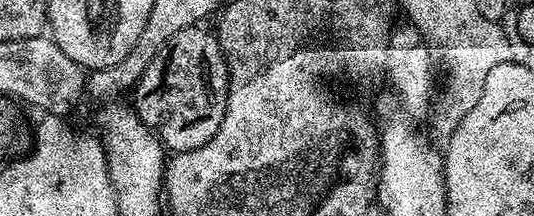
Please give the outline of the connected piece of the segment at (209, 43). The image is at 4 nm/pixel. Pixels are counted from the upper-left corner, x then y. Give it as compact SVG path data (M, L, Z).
M194 25L172 36L136 83L132 107L169 151L191 152L211 141L227 110L227 64L213 31Z

